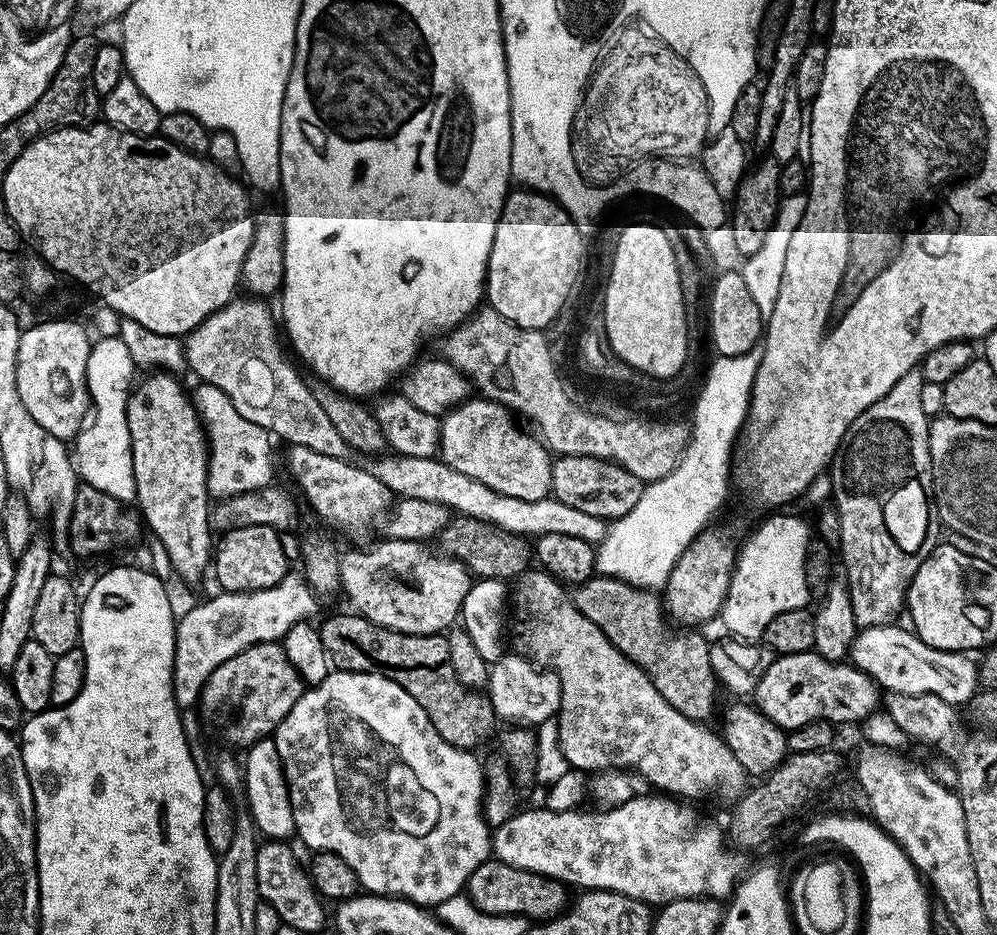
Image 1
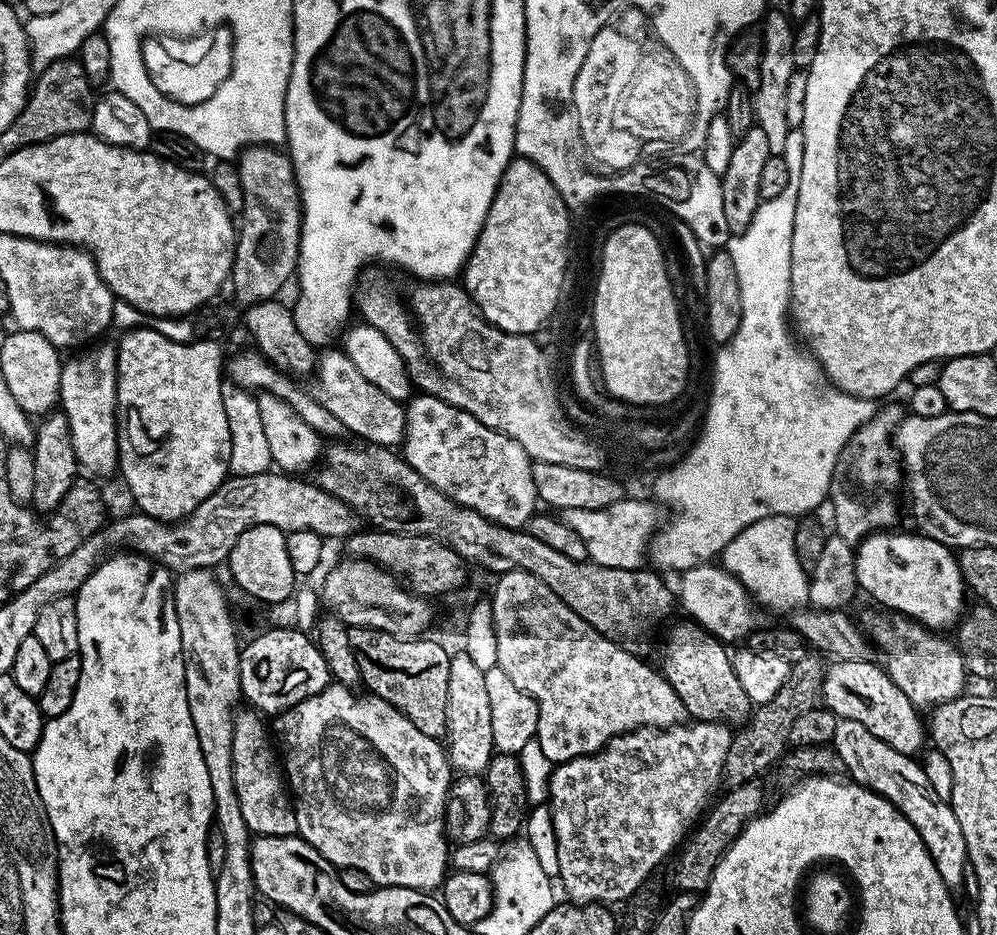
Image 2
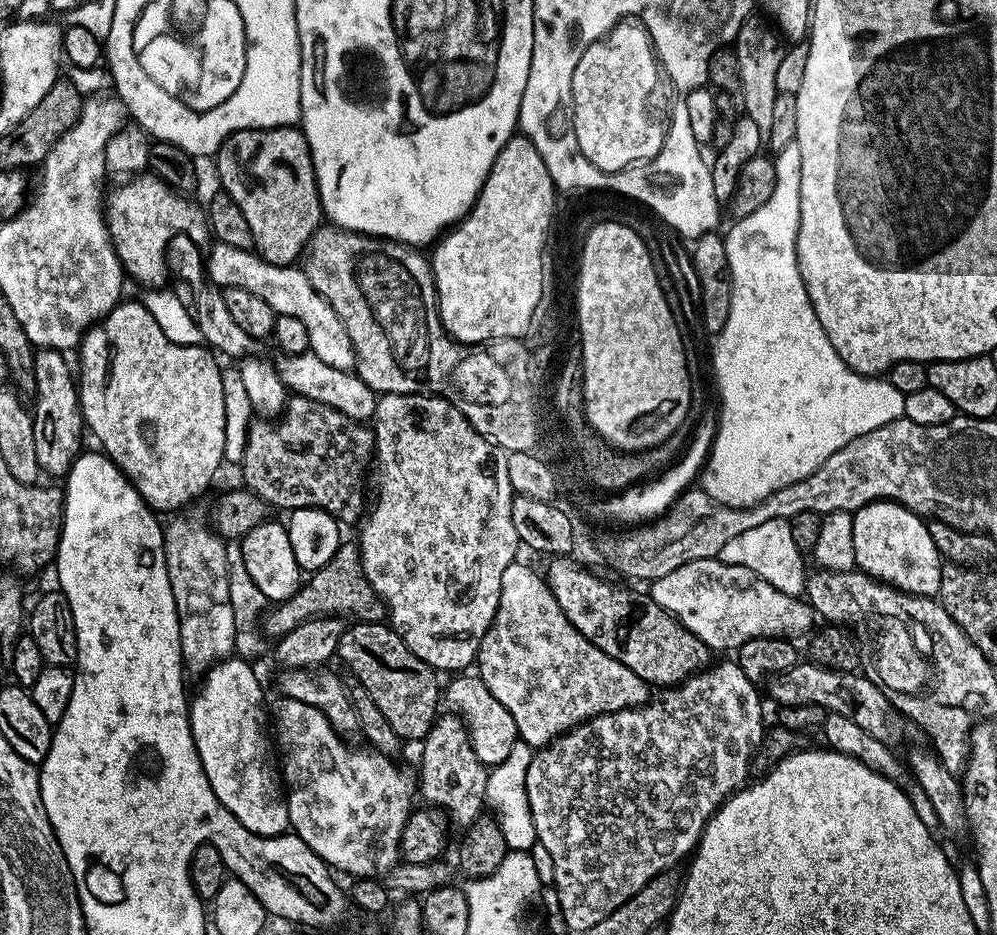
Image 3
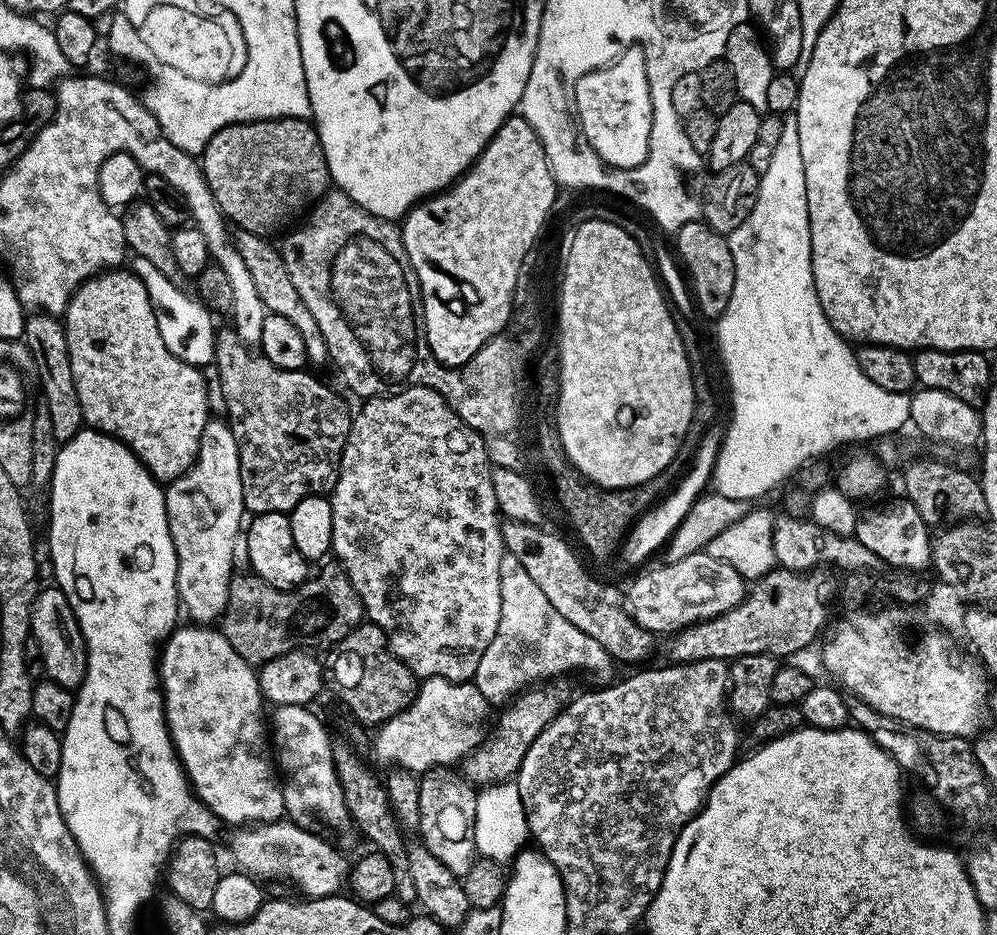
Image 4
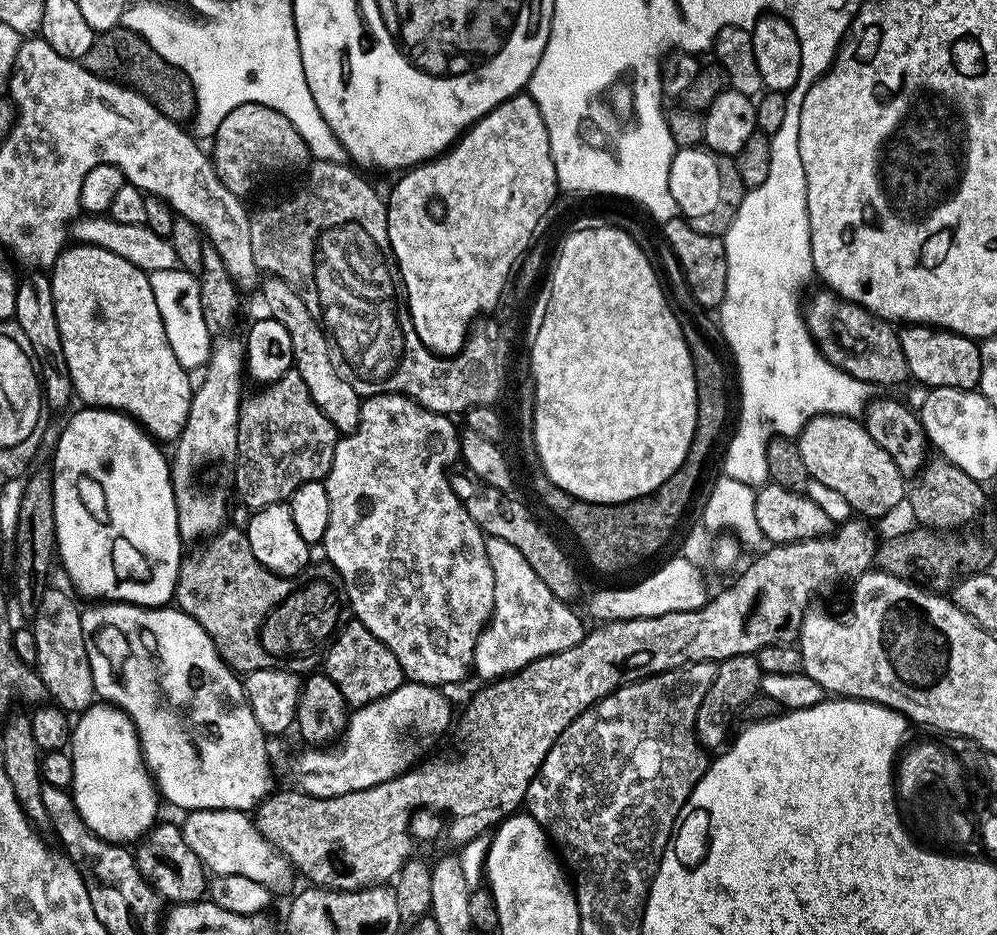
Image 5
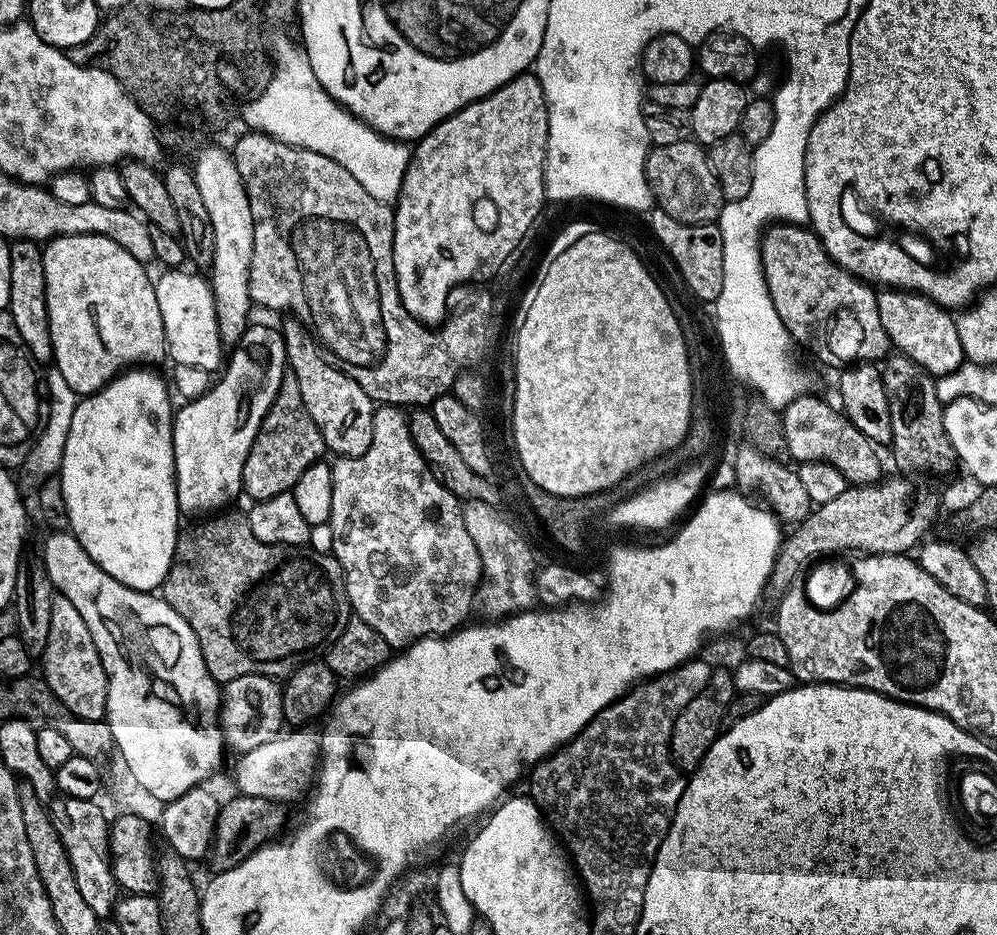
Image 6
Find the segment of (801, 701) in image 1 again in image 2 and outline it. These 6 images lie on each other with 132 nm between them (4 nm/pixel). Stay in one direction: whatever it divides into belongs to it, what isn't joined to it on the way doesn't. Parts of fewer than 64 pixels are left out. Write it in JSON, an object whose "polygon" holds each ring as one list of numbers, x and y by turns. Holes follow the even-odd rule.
{"polygon":[[865,658,836,660,825,674,822,704,841,720,862,722,874,738,882,738,886,746,894,746,898,754,915,757,923,751,924,740,926,744,928,736,919,709,913,706,910,698,906,698,906,694,902,694,902,690,898,690,898,686,894,686,879,663,871,664]]}

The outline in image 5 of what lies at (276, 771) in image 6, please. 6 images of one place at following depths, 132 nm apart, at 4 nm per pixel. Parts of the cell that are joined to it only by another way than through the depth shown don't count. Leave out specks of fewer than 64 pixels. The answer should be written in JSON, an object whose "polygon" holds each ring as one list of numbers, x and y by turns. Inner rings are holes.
{"polygon":[[405,682,402,686,398,686,398,690,394,690,394,694,386,694,386,698,378,698,374,702,364,704,362,707,355,709,349,715,348,725,344,728,343,732,338,737,338,742,333,743,331,746,308,746,303,750,301,756,296,756,288,764,288,776,292,779,291,787,298,792,305,792,311,796,318,798,334,798,338,794,350,794,358,790,366,790,370,786,378,786,387,780,393,780,396,776,400,776,403,772,407,772,409,768,413,767,414,760,412,760,412,744,408,741,408,731,412,731,416,736,440,736,448,728,448,723,452,720,452,704,443,696,439,687,430,684,413,684]]}

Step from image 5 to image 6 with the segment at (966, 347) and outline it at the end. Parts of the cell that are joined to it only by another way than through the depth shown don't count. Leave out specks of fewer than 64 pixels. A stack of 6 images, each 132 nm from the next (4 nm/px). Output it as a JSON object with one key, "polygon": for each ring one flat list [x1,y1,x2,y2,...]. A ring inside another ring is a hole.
{"polygon":[[881,287,876,293,876,301,878,302,878,315,882,317,882,330,886,330,889,345,899,355,918,362,918,366,922,366,922,370,926,370,934,378,948,375,964,365,966,361,962,342,958,338,956,317,949,309,934,303,929,296,924,296,921,292,906,292,899,288]]}

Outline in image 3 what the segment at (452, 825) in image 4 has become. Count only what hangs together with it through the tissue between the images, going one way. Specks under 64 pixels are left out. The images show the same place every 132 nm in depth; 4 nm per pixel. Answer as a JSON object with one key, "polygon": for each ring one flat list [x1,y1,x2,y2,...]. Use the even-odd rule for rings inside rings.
{"polygon":[[446,712,437,717,436,723,428,731,422,745,420,772,418,771,418,792,425,796,433,808,443,809,449,821,463,830,471,829,472,824,485,811,487,780,489,769,480,761,478,754,469,742,468,728,459,716]]}

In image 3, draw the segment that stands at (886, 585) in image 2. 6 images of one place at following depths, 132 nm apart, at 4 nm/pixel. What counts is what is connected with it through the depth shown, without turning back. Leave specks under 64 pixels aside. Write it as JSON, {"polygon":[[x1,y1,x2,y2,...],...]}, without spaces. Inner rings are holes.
{"polygon":[[877,500,853,513,857,569,910,596,940,595,942,554,930,538,927,523,915,512,891,500]]}

